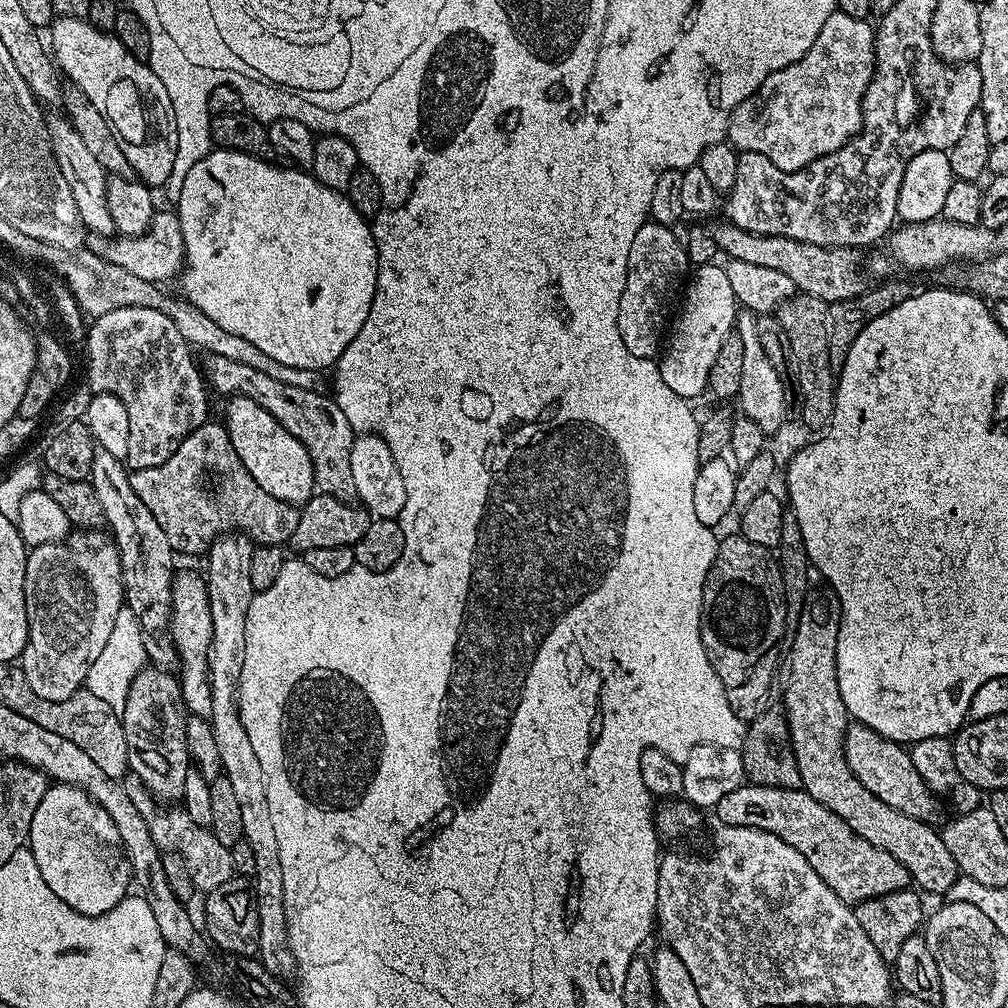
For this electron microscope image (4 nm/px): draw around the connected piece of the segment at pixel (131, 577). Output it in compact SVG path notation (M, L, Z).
M97 448L88 480L94 494L98 494L107 531L116 541L116 548L120 552L120 579L124 581L126 608L136 615L136 621L144 631L147 659L156 666L172 666L177 663L177 653L171 643L160 644L160 635L165 635L166 621L172 607L174 551L161 527L155 522L153 514L150 514L145 503L134 492L129 473L125 461Z

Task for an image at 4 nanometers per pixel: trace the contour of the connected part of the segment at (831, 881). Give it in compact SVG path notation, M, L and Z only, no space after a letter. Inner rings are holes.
M745 782L739 788L730 790L730 794L726 794L726 798L717 802L714 815L720 819L721 825L761 828L782 838L790 846L794 846L794 850L801 852L806 858L806 862L810 862L810 866L814 866L814 870L822 878L822 882L826 882L826 886L834 889L838 898L842 898L849 906L858 905L870 898L885 896L888 892L903 892L909 887L910 877L906 866L902 866L902 862L898 862L898 858L894 858L894 854L886 854L886 850L866 842L866 838L854 834L854 830L850 830L850 826L846 826L846 822L842 822L842 818L838 818L838 814L834 814L829 808L822 806L822 802L810 798L810 794L800 788L775 788L774 786Z

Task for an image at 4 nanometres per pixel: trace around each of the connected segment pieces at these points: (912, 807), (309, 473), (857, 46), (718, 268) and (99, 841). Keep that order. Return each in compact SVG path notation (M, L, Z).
M852 722L849 723L848 732L844 735L844 753L858 782L862 782L862 786L866 786L866 790L870 790L870 794L874 794L874 798L886 802L886 806L890 806L910 818L920 820L924 824L936 826L941 823L941 801L936 793L929 790L926 782L922 782L922 774L918 774L918 770L914 770L911 755L901 745L870 730L864 724Z
M229 396L222 416L223 431L226 440L232 443L234 456L241 460L242 466L250 472L262 490L272 494L274 498L292 505L303 506L312 499L316 483L310 456L306 446L298 442L290 430L286 430L258 402L245 396Z
M839 10L832 12L826 22L820 24L814 46L804 49L802 56L782 70L770 74L770 78L759 81L756 93L747 96L728 119L727 143L737 153L762 154L783 172L797 172L810 162L838 150L859 133L862 126L862 98L866 86L870 86L876 69L876 37L868 20L850 18L850 14Z
M716 262L699 265L683 289L682 303L671 321L666 351L659 361L662 382L666 382L681 400L692 402L695 396L705 395L710 366L714 366L714 358L718 358L718 350L722 350L722 342L733 335L737 315L736 295L724 267Z
M53 783L44 788L42 802L34 810L34 818L30 818L27 847L32 849L34 862L38 862L38 870L42 870L42 878L46 878L46 886L58 894L63 904L68 904L75 912L84 916L101 916L106 914L118 902L129 895L128 883L133 883L134 873L124 845L120 842L118 826L97 800L92 799L83 788L74 784Z

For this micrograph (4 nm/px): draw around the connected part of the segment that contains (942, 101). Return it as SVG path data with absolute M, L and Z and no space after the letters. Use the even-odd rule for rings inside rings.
M969 62L944 66L941 69L932 84L932 89L926 92L926 96L932 99L932 113L905 122L904 125L908 128L908 140L900 136L900 152L909 152L911 156L927 148L947 152L954 146L954 142L958 142L966 121L970 119L970 114L974 114L979 109L982 98L982 70L979 63Z

